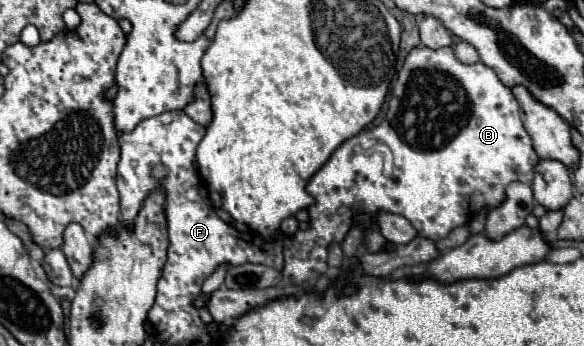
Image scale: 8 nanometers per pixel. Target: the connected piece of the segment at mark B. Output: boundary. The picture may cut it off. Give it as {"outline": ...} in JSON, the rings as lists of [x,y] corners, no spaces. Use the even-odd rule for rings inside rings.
{"outline":[[[419,45],[407,55],[405,65],[397,75],[385,121],[343,141],[333,151],[329,161],[311,177],[307,185],[307,191],[315,197],[315,205],[309,207],[311,227],[307,229],[307,233],[297,231],[295,235],[285,237],[285,267],[281,271],[283,283],[315,283],[317,277],[325,273],[327,247],[331,243],[341,243],[347,231],[353,229],[353,219],[361,213],[367,213],[371,217],[381,211],[403,215],[421,237],[439,241],[447,237],[455,227],[469,223],[471,217],[467,215],[499,207],[505,201],[505,189],[511,181],[531,183],[537,163],[537,153],[533,151],[529,133],[525,131],[519,117],[517,99],[497,79],[495,71],[485,67],[481,61],[473,65],[461,63],[453,55],[451,47],[433,51]],[[377,143],[387,145],[395,157],[395,169],[391,177],[383,175],[383,155],[379,153],[369,155],[369,159],[353,159],[355,147],[369,149]]]}

